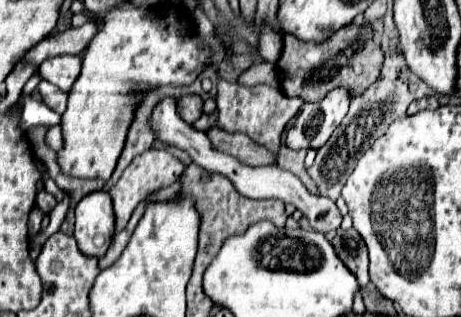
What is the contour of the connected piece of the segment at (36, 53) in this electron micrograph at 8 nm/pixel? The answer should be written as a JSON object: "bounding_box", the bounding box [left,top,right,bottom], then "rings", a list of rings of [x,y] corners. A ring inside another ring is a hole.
{"bounding_box":[23,22,97,66],"rings":[[[85,22],[81,28],[69,28],[55,38],[45,38],[43,42],[39,42],[35,48],[31,48],[25,54],[23,60],[31,60],[35,66],[39,66],[39,62],[45,62],[51,56],[59,56],[59,54],[79,56],[87,48],[95,32],[97,26],[93,22]]]}

